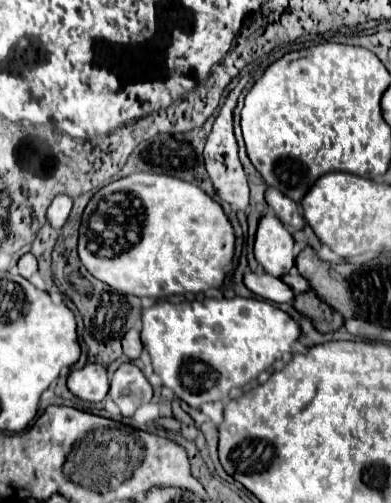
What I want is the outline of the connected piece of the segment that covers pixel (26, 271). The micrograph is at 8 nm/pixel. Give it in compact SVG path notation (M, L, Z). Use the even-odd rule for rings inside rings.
M33 254L21 256L19 262L17 262L17 268L19 268L19 274L23 278L31 278L37 272L37 260L35 260L35 256Z

